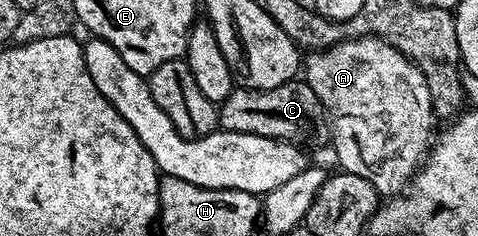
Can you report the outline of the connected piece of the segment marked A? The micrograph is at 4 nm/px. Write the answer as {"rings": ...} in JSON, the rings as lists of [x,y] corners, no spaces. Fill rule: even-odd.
{"rings":[[[365,35],[361,39],[346,39],[318,53],[308,54],[305,59],[305,81],[309,89],[317,93],[317,101],[321,101],[329,127],[331,123],[331,131],[335,134],[331,143],[339,158],[338,166],[357,177],[365,177],[365,181],[369,181],[380,196],[395,197],[406,191],[433,139],[431,94],[427,79],[418,65],[405,58],[385,39]]]}

